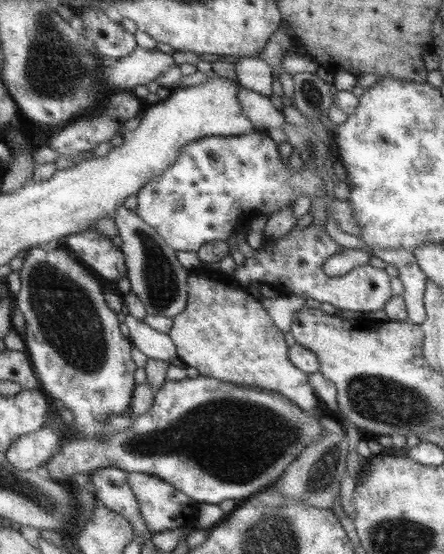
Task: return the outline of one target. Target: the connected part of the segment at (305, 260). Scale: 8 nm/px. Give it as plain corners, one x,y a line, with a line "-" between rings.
311,225
300,229
294,227
282,239
267,239
260,249
254,250
251,257
242,265
237,265
233,278
240,286
250,287
252,281
267,284
271,288
294,294
304,299
317,299
321,303
330,303
337,309
350,311
380,311
392,297
391,278
384,268
373,267
369,262
353,267
346,275
330,277
322,266
332,255
345,249
328,236
325,225

